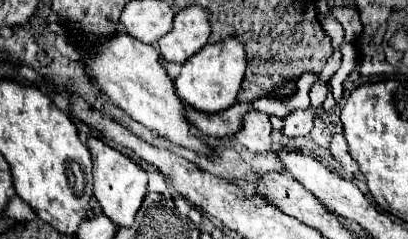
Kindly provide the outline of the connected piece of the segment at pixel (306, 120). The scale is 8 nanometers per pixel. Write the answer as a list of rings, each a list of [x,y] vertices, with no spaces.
[[[297,109],[293,113],[289,113],[287,117],[283,117],[283,133],[287,137],[303,137],[313,129],[313,117],[315,117],[315,109]]]

